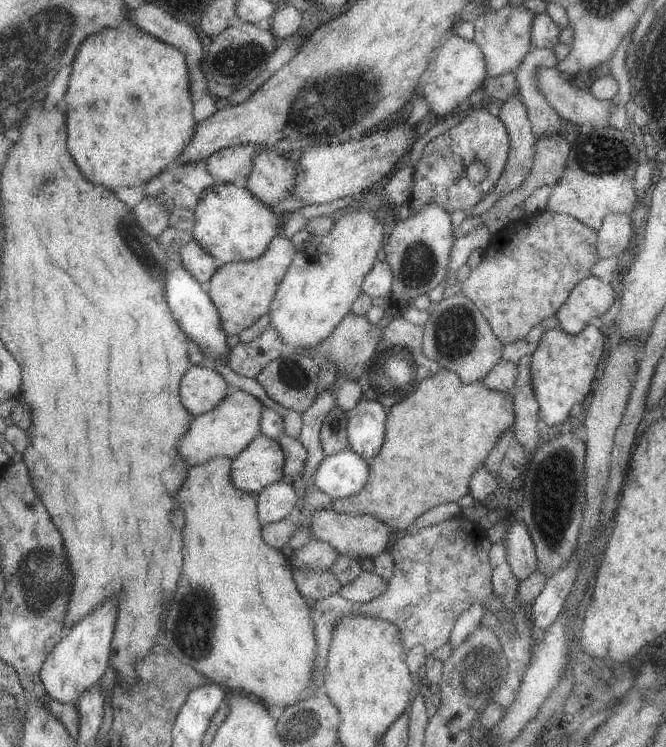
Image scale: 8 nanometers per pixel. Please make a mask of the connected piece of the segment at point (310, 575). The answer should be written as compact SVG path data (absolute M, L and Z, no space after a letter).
M293 572L293 580L297 584L297 592L311 604L317 600L325 600L339 592L341 582L331 572Z

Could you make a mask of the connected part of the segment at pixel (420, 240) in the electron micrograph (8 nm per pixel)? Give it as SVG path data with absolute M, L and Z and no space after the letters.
M435 202L423 204L423 208L411 214L407 220L397 220L383 246L385 262L377 260L373 264L361 284L361 290L371 298L391 296L397 306L411 304L411 300L415 300L417 296L423 296L441 282L447 282L449 248L453 246L453 242L455 238L449 222L449 212Z

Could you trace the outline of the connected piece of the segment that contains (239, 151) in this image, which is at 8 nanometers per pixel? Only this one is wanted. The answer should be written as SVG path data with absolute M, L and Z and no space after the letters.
M253 146L225 148L205 160L205 170L215 180L213 184L237 184L239 180L245 180L249 176L253 154Z

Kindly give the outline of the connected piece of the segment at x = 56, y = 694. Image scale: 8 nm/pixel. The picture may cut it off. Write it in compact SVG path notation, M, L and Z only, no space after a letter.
M107 598L101 604L101 608L97 606L93 612L89 612L77 624L65 630L63 638L55 644L55 648L49 652L47 660L39 670L41 684L51 700L63 704L75 702L87 688L99 684L105 668L111 662L113 628L115 628L115 600Z

